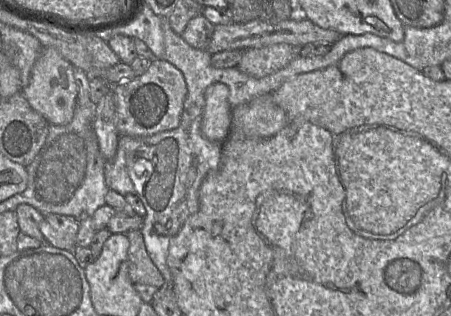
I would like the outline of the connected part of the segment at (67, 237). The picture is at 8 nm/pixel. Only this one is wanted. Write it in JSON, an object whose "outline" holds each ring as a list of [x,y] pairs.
{"outline":[[[53,213],[44,216],[39,228],[45,242],[59,249],[73,251],[76,247],[80,220]]]}

